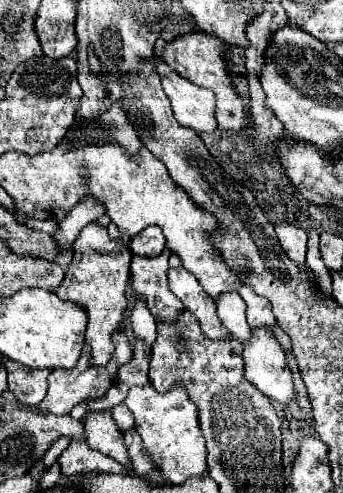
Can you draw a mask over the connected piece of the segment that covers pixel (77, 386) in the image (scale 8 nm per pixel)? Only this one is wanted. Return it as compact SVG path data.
M124 332L120 334L114 334L114 344L116 344L116 350L114 350L114 356L112 360L106 364L106 366L90 366L88 360L90 360L90 346L86 348L84 346L84 352L80 356L80 360L76 362L74 368L70 370L52 370L50 376L48 376L48 394L46 398L40 402L40 410L42 412L50 412L50 414L68 414L72 406L84 402L86 398L100 398L106 394L106 390L112 386L112 382L116 380L116 372L118 372L118 366L126 364L130 358L132 358L132 348L128 344L128 338L124 336Z

